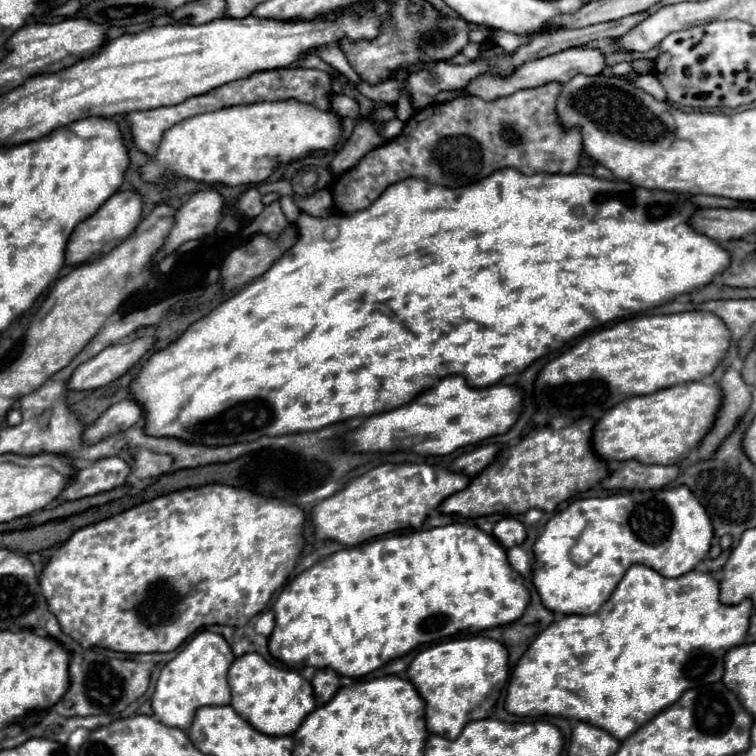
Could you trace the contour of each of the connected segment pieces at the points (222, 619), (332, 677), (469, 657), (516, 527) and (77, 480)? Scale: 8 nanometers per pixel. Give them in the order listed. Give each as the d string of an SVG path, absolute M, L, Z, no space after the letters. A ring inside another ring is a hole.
M210 483L198 489L180 489L162 497L156 497L148 503L140 503L120 515L110 519L86 525L78 529L64 545L60 545L54 555L50 557L46 569L40 575L42 593L50 605L50 611L56 615L62 631L76 639L84 649L88 647L106 647L120 653L166 653L176 651L188 637L192 637L198 629L208 625L230 625L230 627L244 627L254 615L264 611L274 591L282 589L298 565L302 555L302 547L306 545L304 537L306 529L306 513L292 503L284 503L276 497L258 495L246 487L230 487L222 483Z
M318 669L312 679L312 687L314 687L314 695L316 695L316 705L322 707L340 689L340 677L332 669Z
M490 637L450 639L420 651L406 671L408 679L426 701L426 729L446 739L456 739L468 721L486 719L508 679L508 651Z
M506 517L506 519L502 519L502 521L498 521L498 523L494 525L492 535L494 535L506 549L512 549L512 547L524 543L524 539L526 539L526 527L524 527L522 521L512 519L512 517Z
M106 457L92 463L86 469L80 469L70 485L62 491L60 499L80 499L88 495L96 495L100 491L110 491L126 483L130 467L120 457Z

